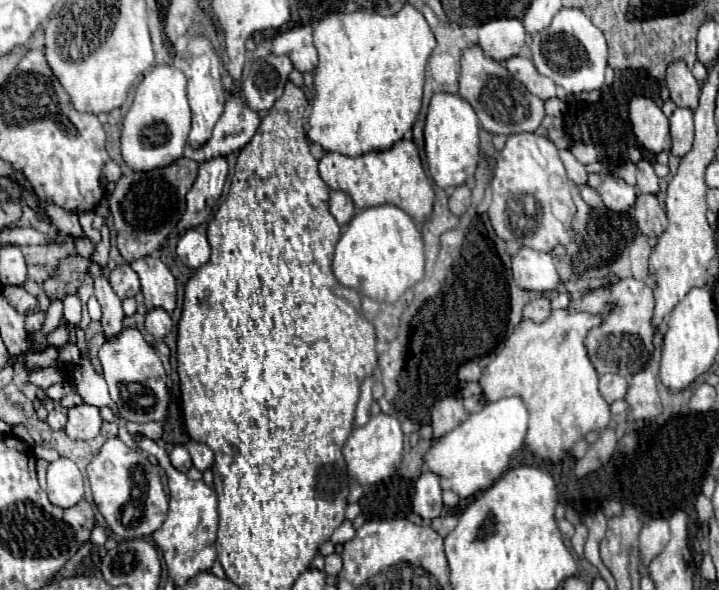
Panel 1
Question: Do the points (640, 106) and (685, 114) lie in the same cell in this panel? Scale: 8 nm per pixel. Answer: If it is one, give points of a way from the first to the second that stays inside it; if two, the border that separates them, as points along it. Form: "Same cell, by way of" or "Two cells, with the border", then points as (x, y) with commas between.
Two cells, with the border (669, 118), (670, 136), (672, 139), (672, 147), (670, 152)

